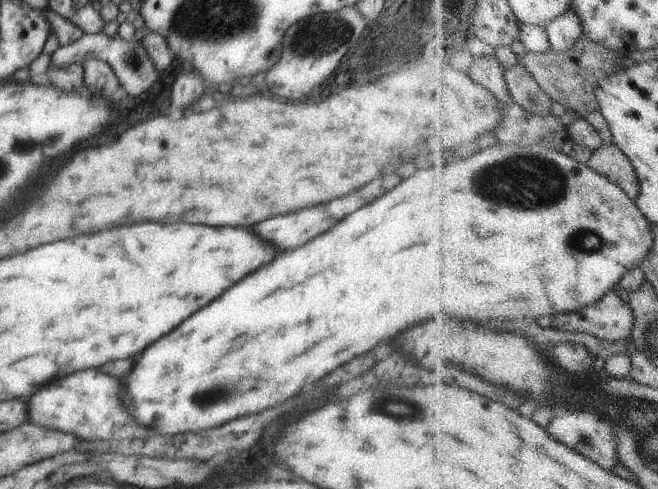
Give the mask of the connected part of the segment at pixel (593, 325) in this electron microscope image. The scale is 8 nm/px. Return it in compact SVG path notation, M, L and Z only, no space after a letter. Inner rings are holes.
M614 290L594 306L557 315L554 327L576 333L586 332L602 340L618 342L633 340L636 321L631 303L624 302L624 298Z

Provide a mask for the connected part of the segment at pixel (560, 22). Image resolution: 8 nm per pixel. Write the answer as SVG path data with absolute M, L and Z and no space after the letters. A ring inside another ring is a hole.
M575 7L555 19L547 27L549 38L552 44L550 52L569 52L573 50L585 37L583 21L575 12Z

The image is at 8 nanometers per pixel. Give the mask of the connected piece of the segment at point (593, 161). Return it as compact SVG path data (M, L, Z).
M616 143L602 145L593 152L587 164L622 186L630 198L637 201L641 197L641 178L629 154L621 146Z

